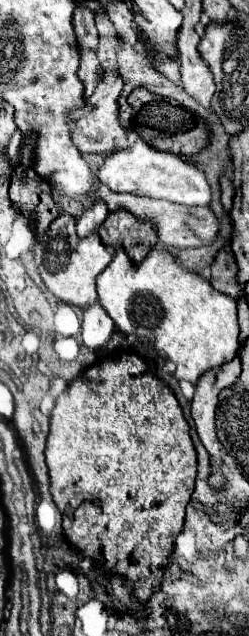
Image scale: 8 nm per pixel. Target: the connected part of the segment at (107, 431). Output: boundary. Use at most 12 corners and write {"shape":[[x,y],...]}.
{"shape":[[141,357],[89,367],[51,411],[69,545],[147,603],[197,457]]}

